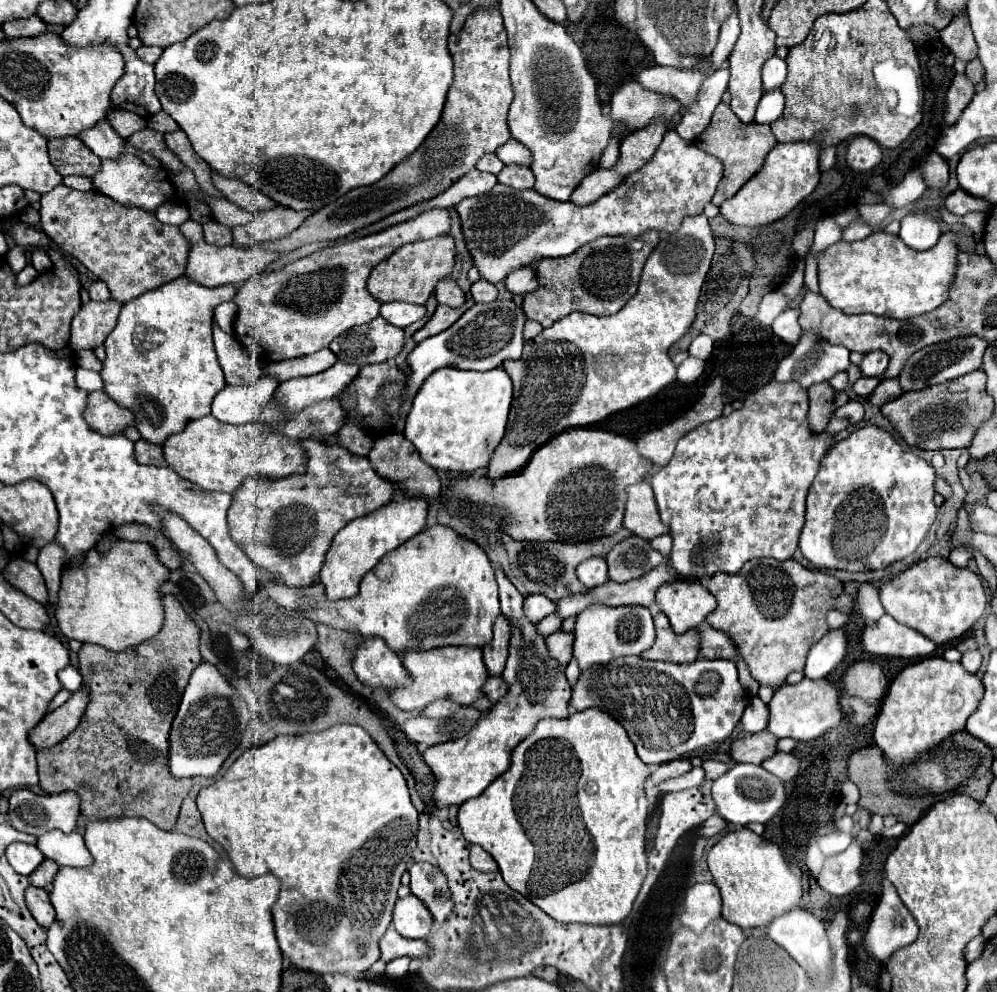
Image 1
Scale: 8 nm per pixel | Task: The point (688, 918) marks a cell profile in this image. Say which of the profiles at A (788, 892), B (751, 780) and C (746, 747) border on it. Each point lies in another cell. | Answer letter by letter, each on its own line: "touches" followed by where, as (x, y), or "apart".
A: touches (720, 897)
B: apart
C: apart

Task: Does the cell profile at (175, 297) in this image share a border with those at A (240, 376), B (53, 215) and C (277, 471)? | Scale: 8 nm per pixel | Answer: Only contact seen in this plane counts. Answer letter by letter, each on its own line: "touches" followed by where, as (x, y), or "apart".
A: touches (216, 354)
B: touches (153, 289)
C: touches (185, 427)

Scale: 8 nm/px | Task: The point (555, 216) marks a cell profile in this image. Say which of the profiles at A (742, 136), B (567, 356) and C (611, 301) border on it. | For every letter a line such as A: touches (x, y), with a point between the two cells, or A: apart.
A: touches (718, 159)
B: touches (682, 220)
C: touches (583, 245)

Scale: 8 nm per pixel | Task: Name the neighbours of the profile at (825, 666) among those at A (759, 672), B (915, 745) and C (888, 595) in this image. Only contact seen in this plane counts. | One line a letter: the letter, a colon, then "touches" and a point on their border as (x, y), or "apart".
A: touches (811, 647)
B: apart
C: apart

